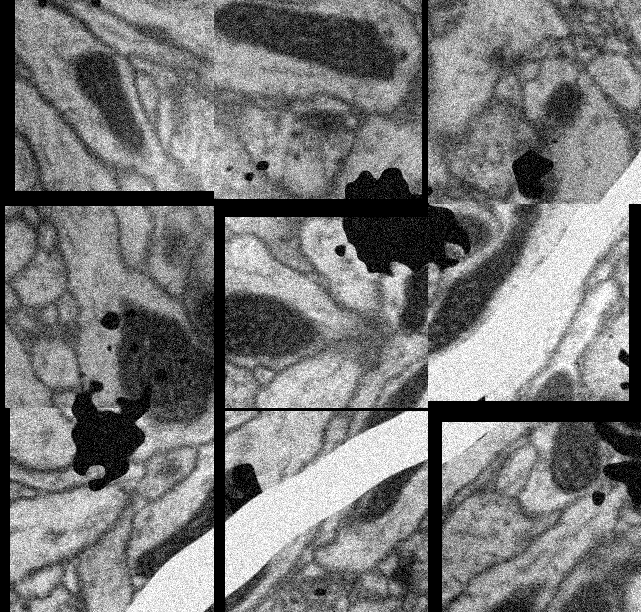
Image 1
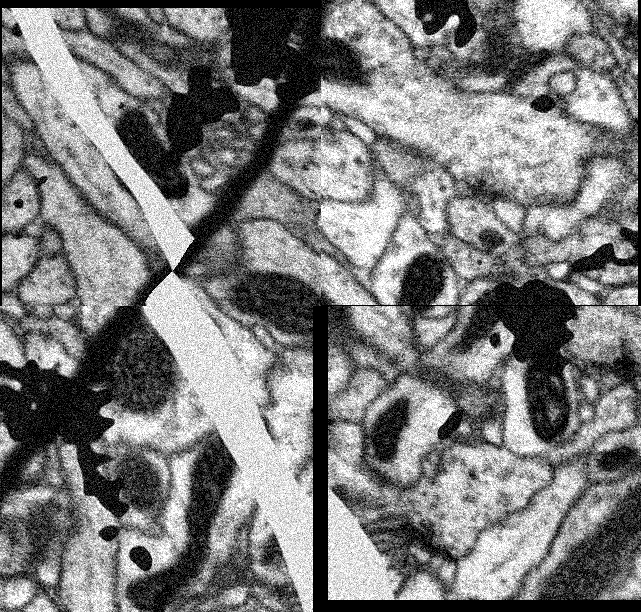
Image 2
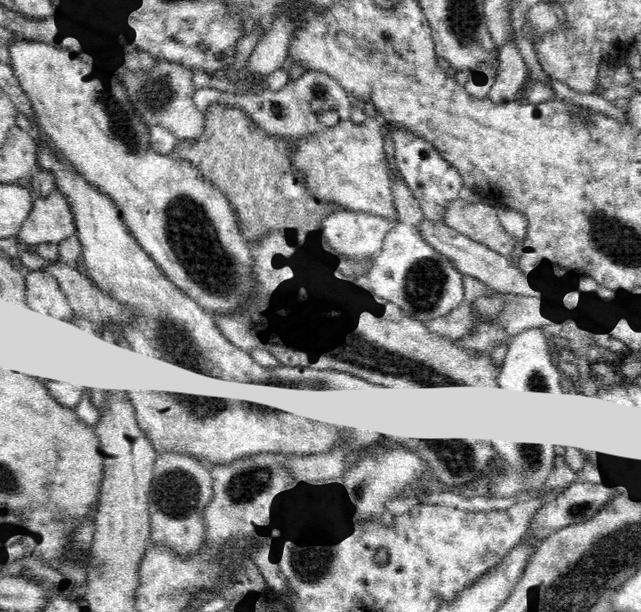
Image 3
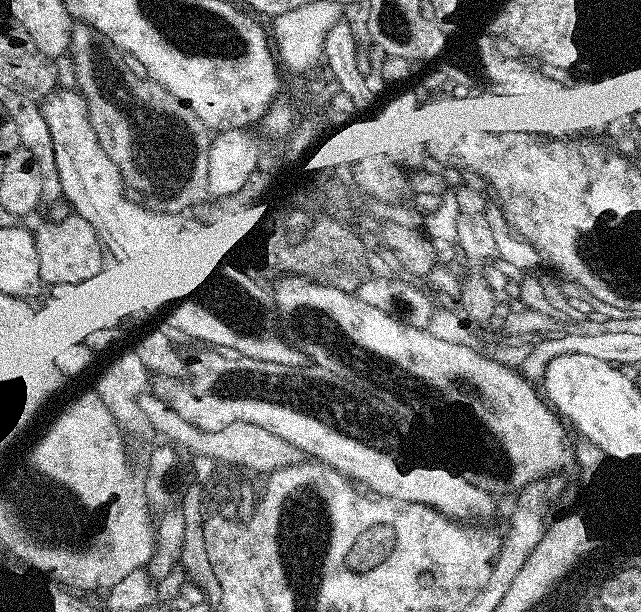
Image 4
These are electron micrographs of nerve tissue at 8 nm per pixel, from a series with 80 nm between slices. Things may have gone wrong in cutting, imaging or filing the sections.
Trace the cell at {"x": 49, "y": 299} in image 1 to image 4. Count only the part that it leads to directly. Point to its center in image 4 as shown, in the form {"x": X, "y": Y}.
{"x": 66, "y": 253}

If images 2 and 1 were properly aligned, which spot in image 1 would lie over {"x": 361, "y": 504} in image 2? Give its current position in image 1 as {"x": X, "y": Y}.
{"x": 349, "y": 548}

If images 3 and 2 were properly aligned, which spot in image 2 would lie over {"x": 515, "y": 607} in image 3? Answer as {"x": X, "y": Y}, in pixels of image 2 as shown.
{"x": 548, "y": 562}

